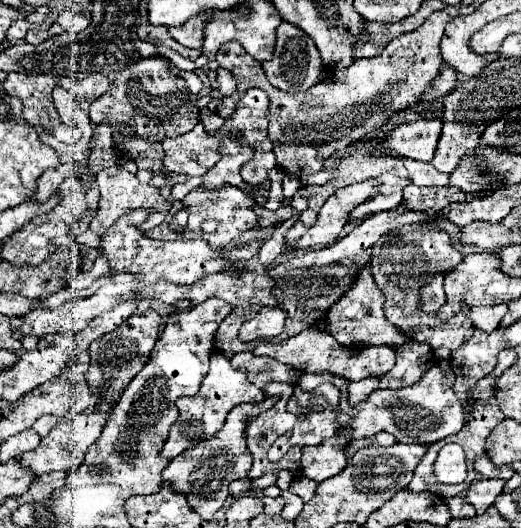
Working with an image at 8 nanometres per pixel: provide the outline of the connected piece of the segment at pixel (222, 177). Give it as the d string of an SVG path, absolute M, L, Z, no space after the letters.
M225 139L221 153L223 153L221 161L203 175L205 179L203 187L219 187L223 183L231 183L231 185L241 185L247 193L253 193L257 187L245 183L239 173L243 163L247 163L253 157L253 149L241 143L239 139Z

